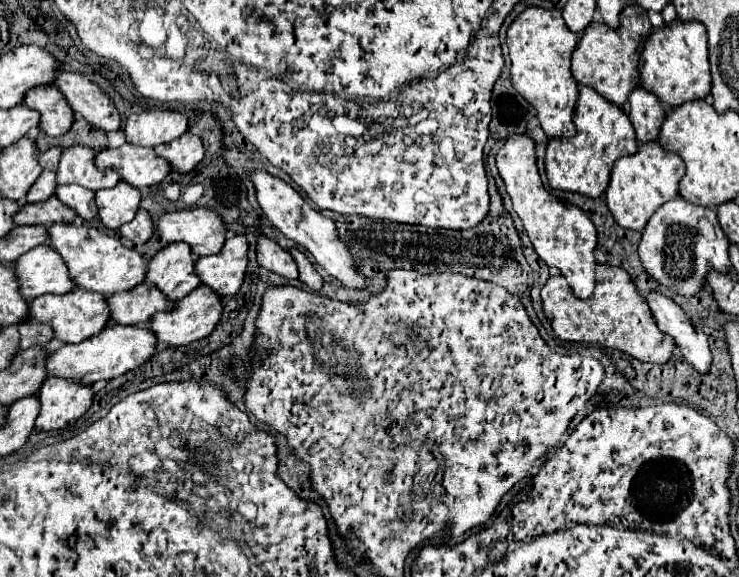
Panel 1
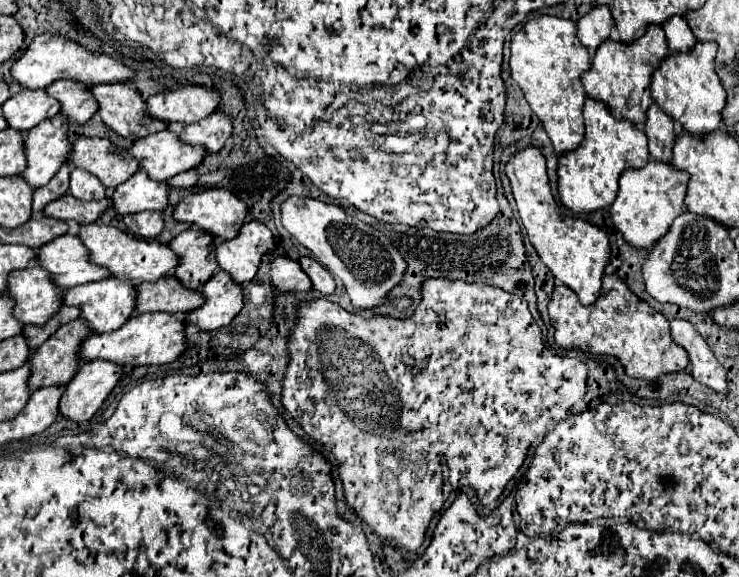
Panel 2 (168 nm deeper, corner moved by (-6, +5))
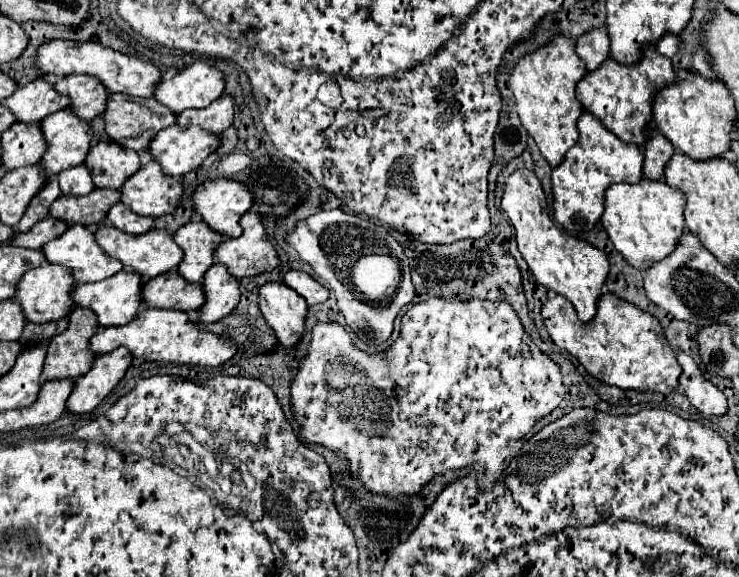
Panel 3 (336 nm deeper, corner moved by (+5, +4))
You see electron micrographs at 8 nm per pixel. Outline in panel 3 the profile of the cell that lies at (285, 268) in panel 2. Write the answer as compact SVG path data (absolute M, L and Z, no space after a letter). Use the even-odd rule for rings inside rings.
M266 283L260 289L260 311L282 347L294 347L304 335L308 305L284 283Z

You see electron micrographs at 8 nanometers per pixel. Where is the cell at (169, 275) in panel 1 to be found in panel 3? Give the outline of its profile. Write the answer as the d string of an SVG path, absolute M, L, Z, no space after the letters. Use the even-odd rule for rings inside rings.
M194 219L174 233L174 241L184 251L184 259L178 267L178 273L186 281L198 283L212 267L214 251L224 241L224 235L210 229L204 221Z

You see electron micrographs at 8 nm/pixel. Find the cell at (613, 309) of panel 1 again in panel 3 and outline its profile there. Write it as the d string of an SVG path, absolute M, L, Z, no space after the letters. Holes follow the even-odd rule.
M608 293L598 303L596 319L583 323L578 319L572 303L556 295L544 303L542 317L552 341L576 357L578 363L602 383L640 393L658 391L662 395L670 395L678 387L682 367L664 337L660 321L636 305Z

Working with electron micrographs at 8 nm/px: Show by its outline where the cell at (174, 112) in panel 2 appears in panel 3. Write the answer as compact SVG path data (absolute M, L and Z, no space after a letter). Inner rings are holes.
M196 61L174 75L170 81L162 81L156 91L156 99L174 113L184 109L208 107L224 91L224 75L216 67Z

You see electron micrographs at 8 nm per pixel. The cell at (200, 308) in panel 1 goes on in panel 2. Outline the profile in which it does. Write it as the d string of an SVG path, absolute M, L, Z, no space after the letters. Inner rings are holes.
M215 272L201 288L205 298L203 306L187 314L187 322L201 332L211 332L227 326L243 308L243 290L227 276L227 272Z

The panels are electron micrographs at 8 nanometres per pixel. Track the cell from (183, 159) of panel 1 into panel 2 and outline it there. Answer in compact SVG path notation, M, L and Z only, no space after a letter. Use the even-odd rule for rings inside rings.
M213 112L211 116L195 124L169 124L169 132L177 134L185 144L199 144L207 154L215 154L223 148L225 140L231 136L231 120L223 112Z

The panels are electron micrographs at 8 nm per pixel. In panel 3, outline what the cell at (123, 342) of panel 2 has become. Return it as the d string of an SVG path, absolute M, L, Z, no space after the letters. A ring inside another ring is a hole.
M142 307L134 321L122 327L100 327L98 333L90 339L90 347L96 355L104 355L118 347L128 347L134 357L146 361L164 361L164 363L184 363L184 365L206 365L218 367L230 361L238 347L234 341L224 339L222 335L210 333L200 325L192 323L184 311L174 309L150 309Z

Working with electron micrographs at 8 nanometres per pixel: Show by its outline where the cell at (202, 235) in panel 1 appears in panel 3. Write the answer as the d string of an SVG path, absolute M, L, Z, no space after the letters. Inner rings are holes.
M214 179L202 183L192 195L196 213L218 233L224 233L226 239L240 237L240 217L252 207L252 191L232 179Z

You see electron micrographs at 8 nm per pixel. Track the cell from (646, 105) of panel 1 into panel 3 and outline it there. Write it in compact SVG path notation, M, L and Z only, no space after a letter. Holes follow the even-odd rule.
M658 131L650 133L650 139L644 145L644 177L658 181L664 177L664 167L674 155L672 143Z

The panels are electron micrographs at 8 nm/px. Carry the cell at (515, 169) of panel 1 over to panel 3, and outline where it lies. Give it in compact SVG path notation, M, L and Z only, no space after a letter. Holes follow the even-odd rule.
M518 169L508 177L502 209L506 211L510 223L516 229L516 241L522 257L526 259L536 281L546 289L566 297L578 313L578 319L588 323L596 315L596 305L602 295L602 285L608 277L608 257L586 241L580 241L564 233L552 219L548 211L548 201L542 185L534 171Z

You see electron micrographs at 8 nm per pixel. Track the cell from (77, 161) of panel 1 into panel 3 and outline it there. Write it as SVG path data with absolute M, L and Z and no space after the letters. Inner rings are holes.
M100 141L90 149L84 165L90 169L96 187L120 189L108 185L124 185L124 181L140 169L140 159L132 149L116 145L114 141Z

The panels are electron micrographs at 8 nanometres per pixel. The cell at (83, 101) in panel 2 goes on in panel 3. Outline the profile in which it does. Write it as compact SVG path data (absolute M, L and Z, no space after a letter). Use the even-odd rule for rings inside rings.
M66 75L54 83L54 89L70 97L70 107L84 121L92 121L96 115L102 115L106 111L108 89L96 77Z

